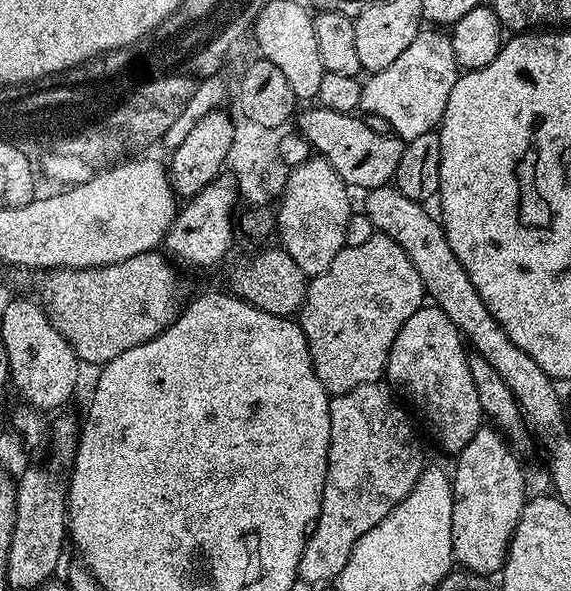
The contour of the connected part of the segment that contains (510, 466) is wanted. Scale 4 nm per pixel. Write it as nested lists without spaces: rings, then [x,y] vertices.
[[[483,425],[472,441],[456,455],[458,464],[452,470],[454,558],[465,570],[475,571],[478,575],[501,572],[506,564],[510,539],[528,498],[526,475],[513,450],[515,448],[501,431]]]

